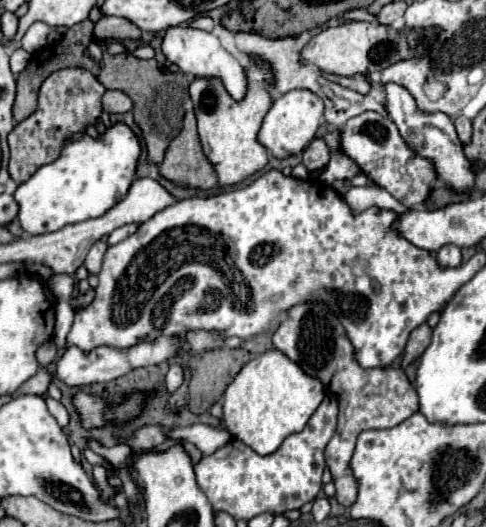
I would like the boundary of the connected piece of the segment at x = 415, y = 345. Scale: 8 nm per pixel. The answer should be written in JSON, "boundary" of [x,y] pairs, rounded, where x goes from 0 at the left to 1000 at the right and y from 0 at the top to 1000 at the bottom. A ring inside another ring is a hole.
{"boundary":[[[864,617],[860,624],[848,628],[844,643],[840,643],[840,655],[835,655],[835,670],[831,670],[831,693],[840,693],[848,681],[864,677],[868,666],[885,655],[885,643],[889,643],[889,620],[885,617]]]}

